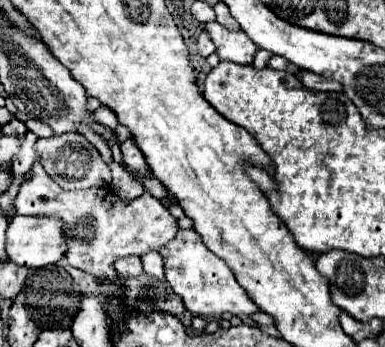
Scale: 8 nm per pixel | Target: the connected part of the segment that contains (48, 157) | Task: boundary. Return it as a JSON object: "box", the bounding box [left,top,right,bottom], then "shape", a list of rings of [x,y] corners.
{"box":[35,134,111,190],"shape":[[[61,134],[51,138],[39,138],[35,142],[35,152],[45,168],[45,172],[65,190],[77,190],[77,188],[91,188],[91,186],[107,186],[111,182],[111,172],[107,164],[103,162],[97,148],[85,140],[83,134]]]}

